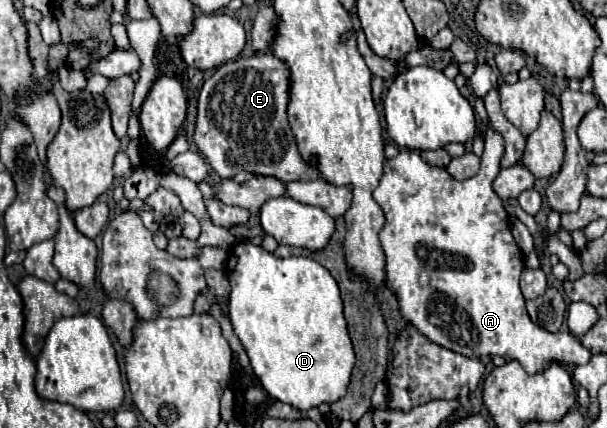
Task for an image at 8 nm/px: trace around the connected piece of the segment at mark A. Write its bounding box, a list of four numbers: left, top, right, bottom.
[374,124,590,374]

